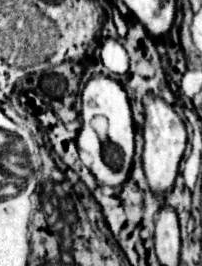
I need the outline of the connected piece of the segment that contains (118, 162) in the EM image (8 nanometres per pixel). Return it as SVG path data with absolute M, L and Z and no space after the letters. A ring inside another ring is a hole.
M95 76L91 78L81 94L81 132L77 136L77 148L79 148L79 158L83 164L93 172L95 180L101 182L103 186L111 186L119 190L119 186L127 180L127 174L133 164L133 120L131 120L131 106L127 92L123 86L109 78L109 76ZM95 116L105 116L107 118L107 138L99 138L95 128L91 126L91 120Z

